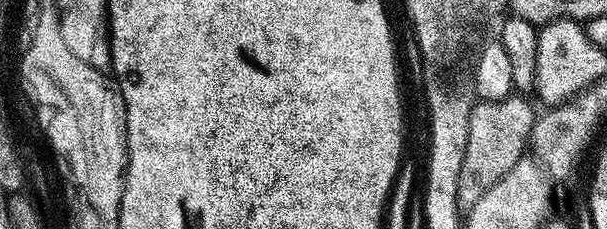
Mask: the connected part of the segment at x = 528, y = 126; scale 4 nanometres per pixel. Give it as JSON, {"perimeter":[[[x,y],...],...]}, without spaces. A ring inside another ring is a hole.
{"perimeter":[[[510,95],[498,101],[478,100],[471,111],[467,143],[463,163],[459,167],[459,187],[457,188],[457,208],[468,211],[487,195],[487,191],[507,171],[514,169],[526,156],[533,136],[535,112],[521,95]]]}

